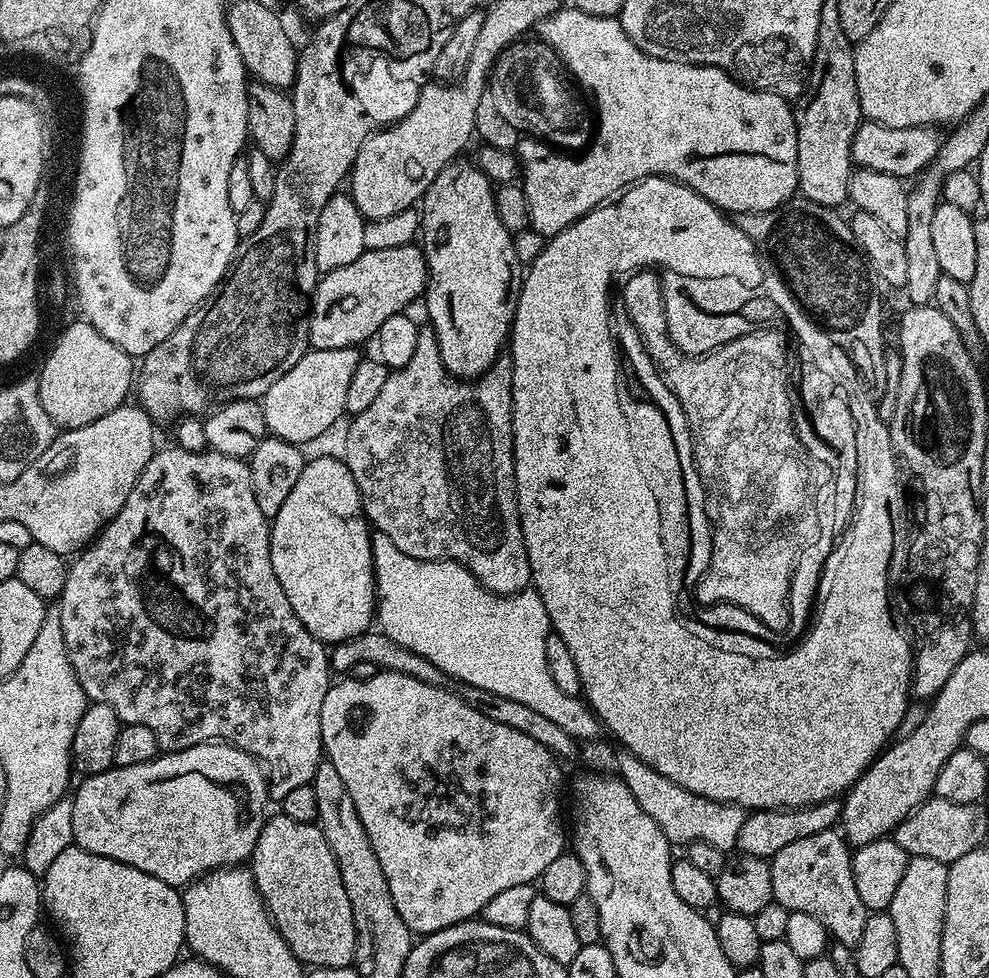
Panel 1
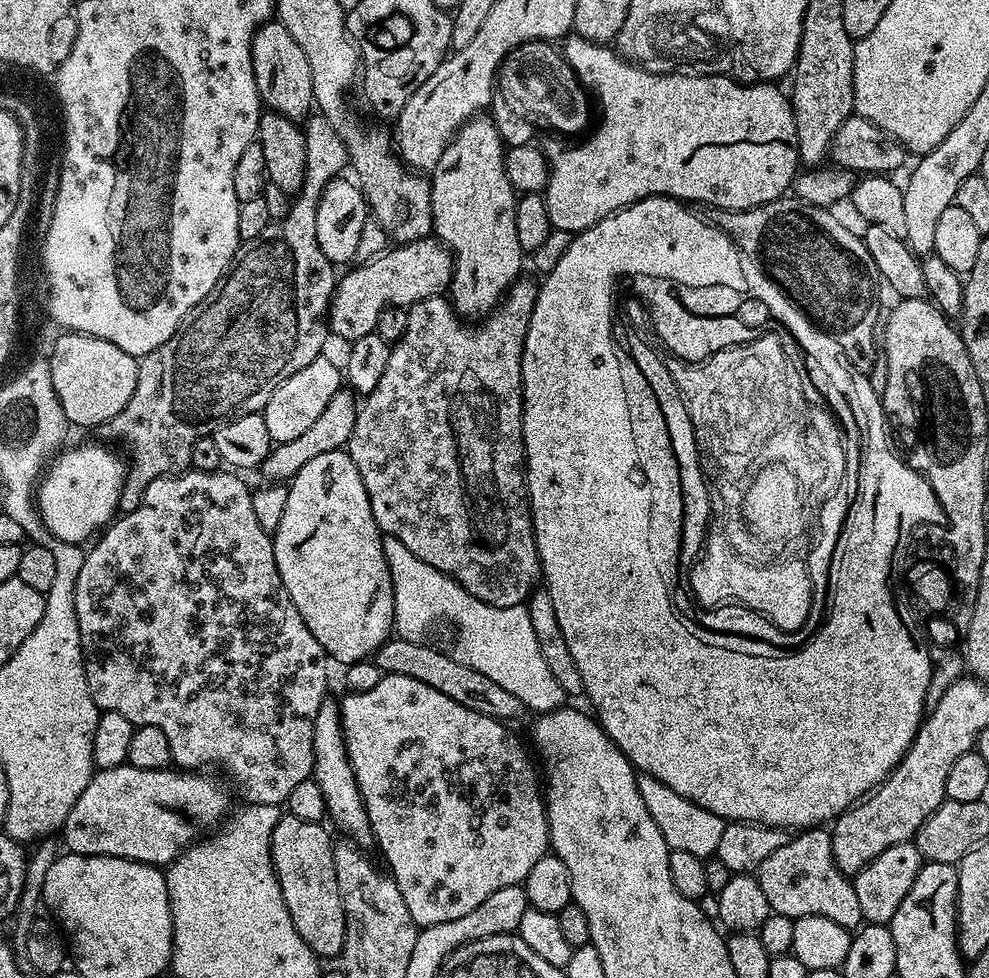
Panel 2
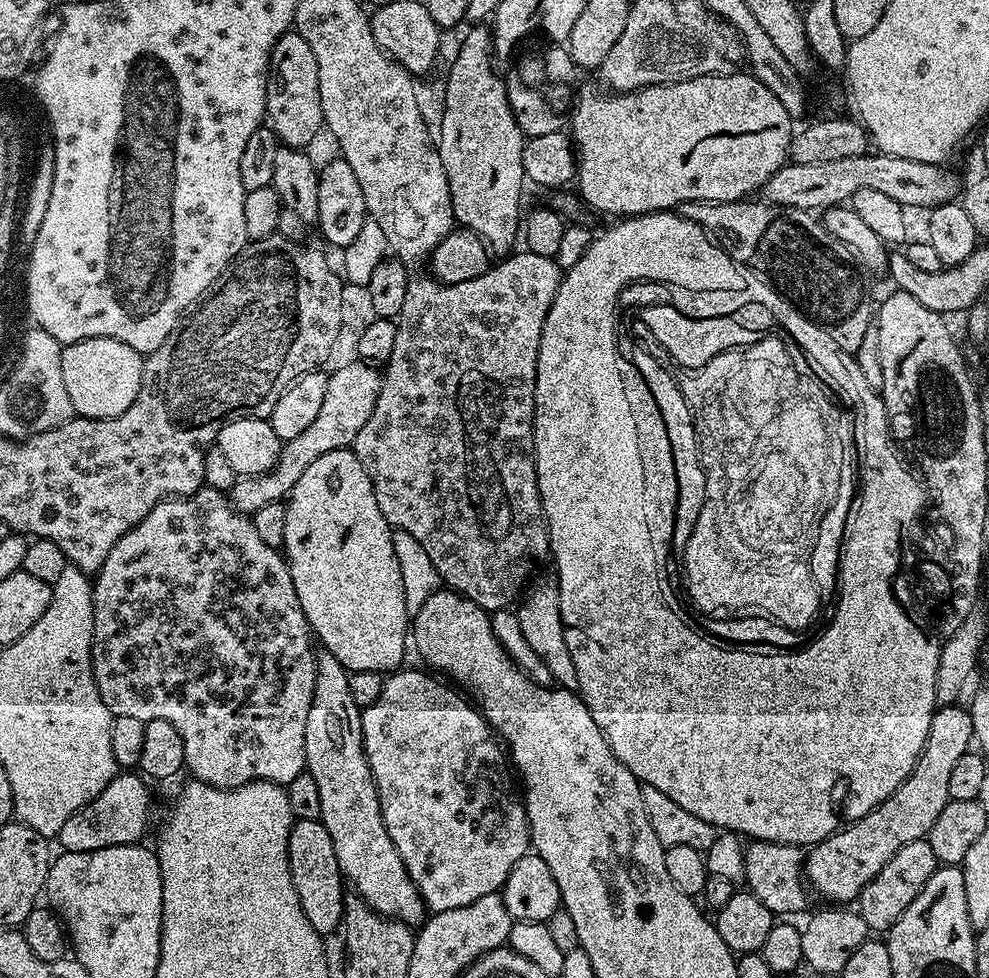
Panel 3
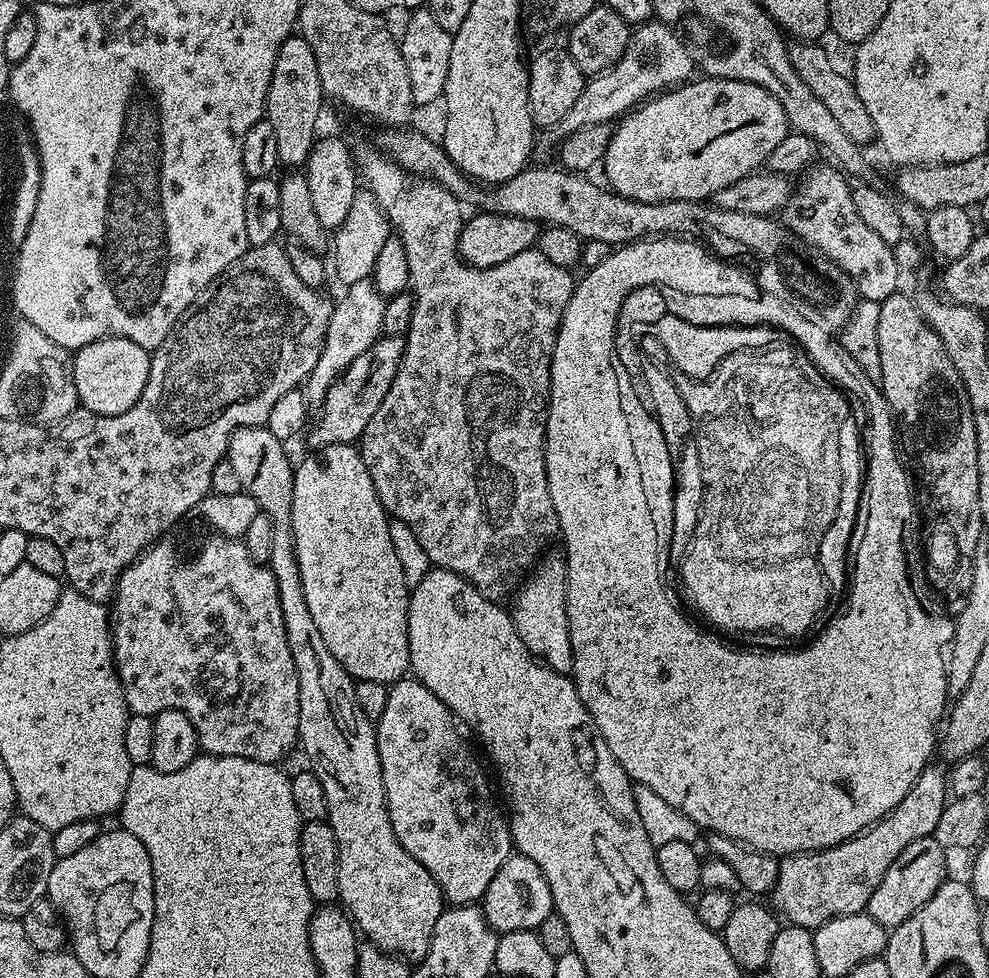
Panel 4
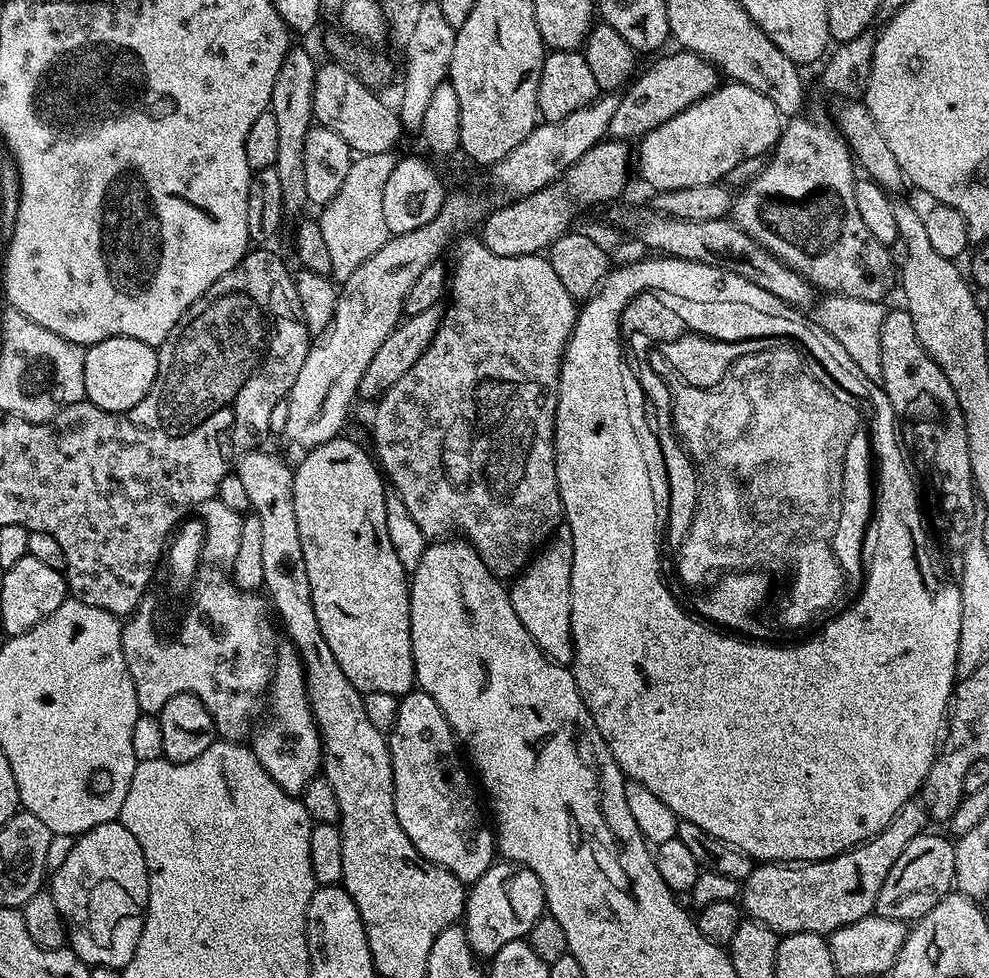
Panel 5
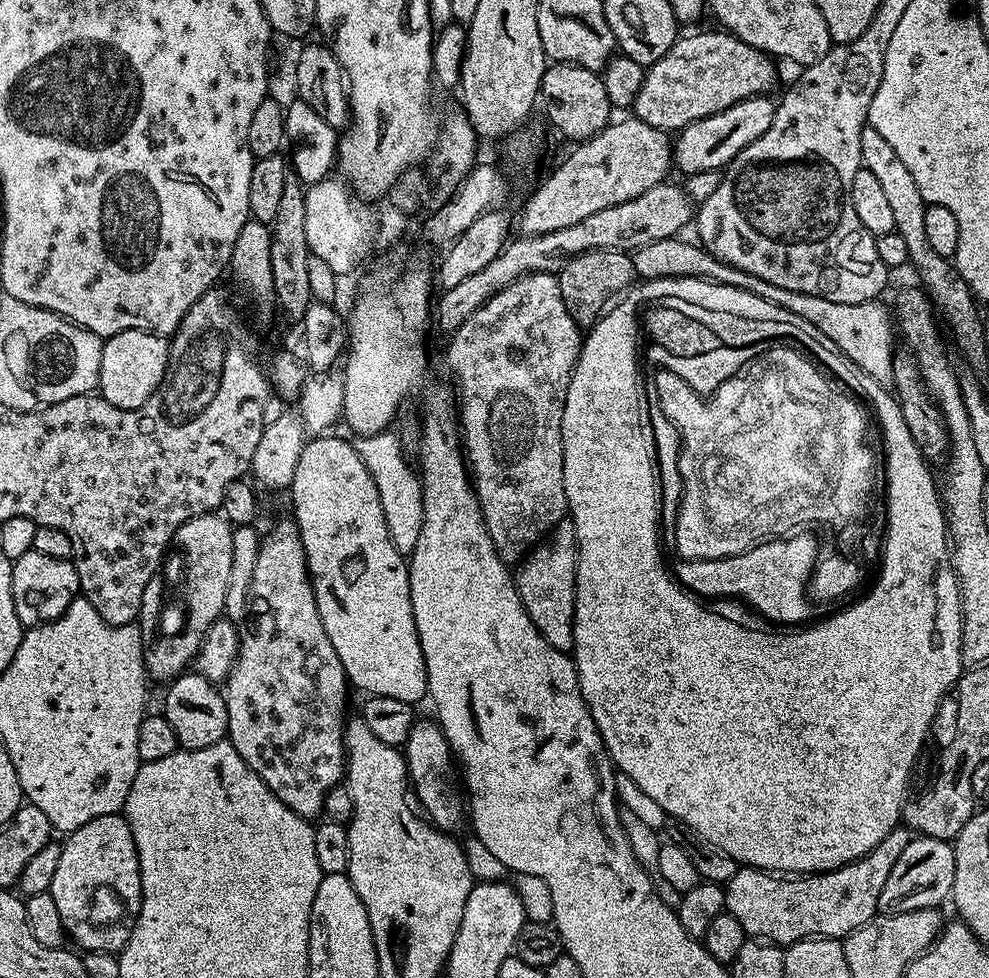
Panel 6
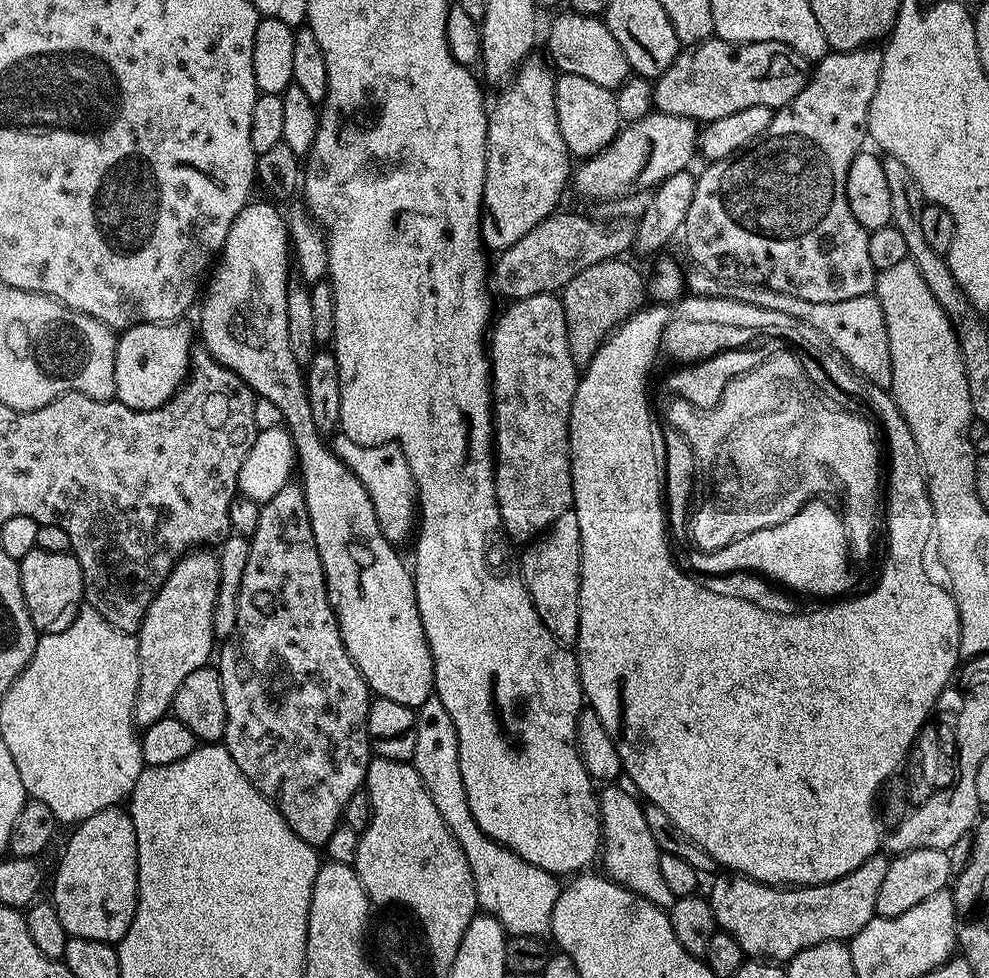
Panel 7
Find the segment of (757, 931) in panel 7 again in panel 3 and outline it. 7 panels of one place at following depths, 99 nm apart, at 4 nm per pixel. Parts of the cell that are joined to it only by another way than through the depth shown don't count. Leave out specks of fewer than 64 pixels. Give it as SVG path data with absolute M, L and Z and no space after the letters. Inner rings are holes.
M937 707L922 754L906 782L902 782L902 786L898 786L898 790L894 790L894 794L890 794L890 798L883 800L877 808L870 809L862 818L845 823L840 831L807 853L807 883L813 889L816 887L828 899L825 901L833 905L844 906L855 901L860 891L876 877L878 870L882 870L882 866L886 866L886 862L890 862L906 842L927 837L930 826L934 826L938 814L942 814L948 804L950 774L958 758L970 751L973 744L972 719L967 707Z

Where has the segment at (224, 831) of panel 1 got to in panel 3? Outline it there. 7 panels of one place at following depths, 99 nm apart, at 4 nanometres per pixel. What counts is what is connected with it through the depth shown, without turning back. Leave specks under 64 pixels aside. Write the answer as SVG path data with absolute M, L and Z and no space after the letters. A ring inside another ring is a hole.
M117 774L106 790L98 794L98 798L66 818L66 826L62 826L58 837L58 843L61 844L59 847L65 852L89 852L102 850L106 846L141 843L145 839L144 831L148 828L147 786L143 775Z

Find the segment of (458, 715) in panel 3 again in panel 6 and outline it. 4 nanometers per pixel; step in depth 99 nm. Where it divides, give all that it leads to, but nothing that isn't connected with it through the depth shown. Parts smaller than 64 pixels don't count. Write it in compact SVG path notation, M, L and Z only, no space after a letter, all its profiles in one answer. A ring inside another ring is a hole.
M432 718L417 719L410 730L410 738L402 746L402 751L404 761L408 764L408 778L415 803L437 830L445 834L456 834L454 832L466 824L466 800L458 783L458 768L454 763L453 750L448 745L439 723Z

